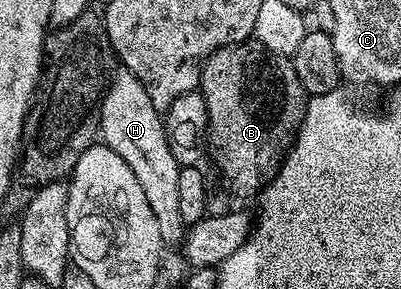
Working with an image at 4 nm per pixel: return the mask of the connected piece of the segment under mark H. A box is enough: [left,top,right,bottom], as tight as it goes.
[98,71,188,246]

